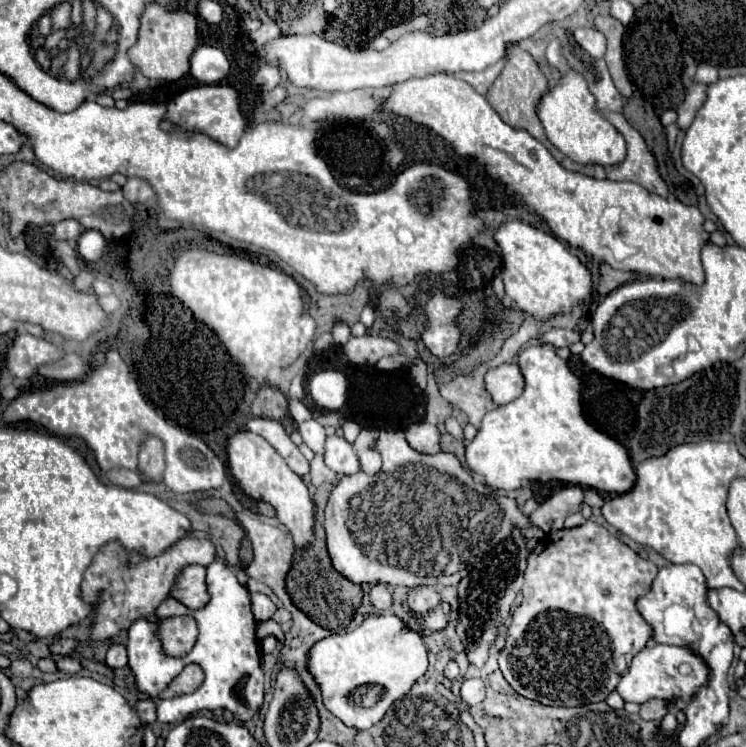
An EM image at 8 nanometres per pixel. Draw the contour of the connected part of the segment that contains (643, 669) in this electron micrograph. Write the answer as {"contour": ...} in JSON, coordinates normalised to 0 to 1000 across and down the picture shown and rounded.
{"contour":[[[870,857],[870,862],[849,881],[840,902],[832,905],[827,926],[835,937],[854,942],[875,934],[902,940],[905,934],[932,934],[932,924],[937,924],[937,918],[948,918],[948,886],[942,886],[937,876],[921,870],[921,865],[894,865]]]}

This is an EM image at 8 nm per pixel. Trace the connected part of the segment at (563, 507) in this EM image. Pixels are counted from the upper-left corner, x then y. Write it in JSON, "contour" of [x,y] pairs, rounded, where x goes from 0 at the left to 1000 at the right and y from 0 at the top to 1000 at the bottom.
{"contour":[[[760,651],[744,659],[736,669],[731,669],[709,693],[725,710],[744,712],[755,707],[760,691],[779,685],[779,675],[782,675],[782,656],[776,651]]]}

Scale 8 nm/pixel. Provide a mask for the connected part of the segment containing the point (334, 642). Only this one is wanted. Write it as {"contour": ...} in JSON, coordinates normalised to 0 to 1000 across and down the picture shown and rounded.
{"contour":[[[495,825],[471,846],[449,846],[428,857],[414,876],[414,897],[422,905],[436,945],[465,972],[492,977],[572,900],[575,878],[567,851],[546,838],[538,825]]]}

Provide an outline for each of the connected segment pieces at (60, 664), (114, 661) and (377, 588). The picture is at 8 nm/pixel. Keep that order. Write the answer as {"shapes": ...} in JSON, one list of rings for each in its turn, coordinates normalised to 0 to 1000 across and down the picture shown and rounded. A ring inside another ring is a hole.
{"shapes":[[[[76,878],[74,886],[76,886],[76,894],[82,900],[90,900],[90,902],[103,902],[103,900],[111,897],[109,886],[103,881],[98,881],[98,878]]],[[[151,862],[143,870],[143,892],[151,894],[151,897],[160,897],[160,894],[170,892],[170,870],[168,870],[168,865]]],[[[503,782],[495,795],[497,795],[497,806],[503,814],[521,817],[527,811],[527,798],[524,798],[521,787],[516,787],[516,782]]]]}

